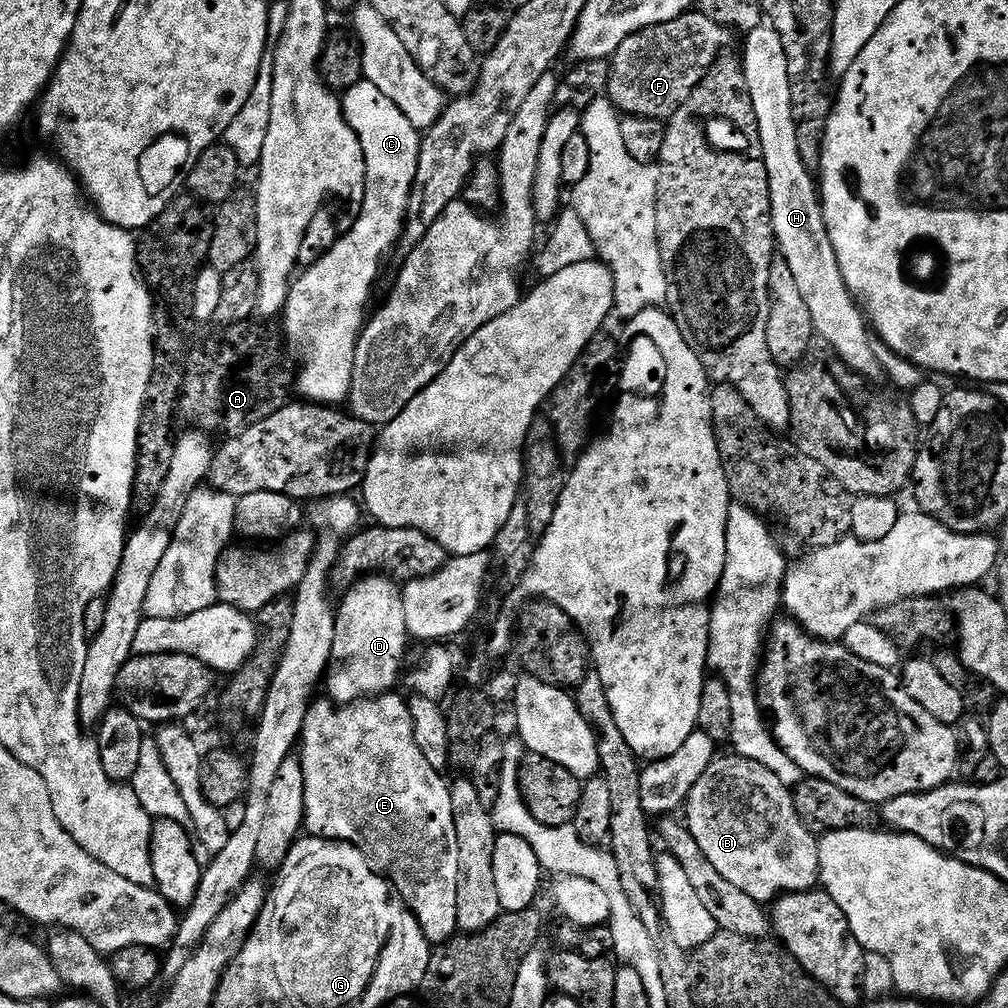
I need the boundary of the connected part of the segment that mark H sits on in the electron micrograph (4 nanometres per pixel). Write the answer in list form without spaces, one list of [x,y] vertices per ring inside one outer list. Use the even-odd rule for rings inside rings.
[[[763,24],[754,31],[747,33],[744,40],[746,40],[746,42],[744,44],[744,52],[742,51],[741,55],[741,64],[743,66],[744,73],[746,74],[747,89],[750,90],[751,101],[754,102],[755,118],[758,122],[759,141],[762,142],[763,162],[766,163],[767,184],[771,196],[771,224],[772,229],[775,232],[779,253],[787,262],[787,265],[790,266],[790,270],[793,271],[794,279],[797,280],[798,290],[801,291],[802,298],[805,299],[806,306],[810,309],[813,329],[819,336],[819,339],[826,341],[828,345],[839,354],[841,362],[845,364],[847,368],[851,368],[857,376],[863,376],[865,378],[871,378],[871,376],[876,375],[880,376],[882,369],[880,367],[879,360],[875,357],[874,350],[872,349],[873,341],[871,339],[868,340],[868,336],[870,337],[870,328],[867,323],[867,319],[860,311],[859,304],[856,303],[850,295],[848,287],[845,284],[845,279],[842,278],[841,267],[838,266],[837,254],[834,253],[833,243],[830,242],[829,232],[825,228],[823,205],[820,202],[819,189],[817,188],[815,177],[813,176],[813,173],[812,176],[809,173],[811,172],[809,165],[805,163],[801,156],[801,151],[798,150],[797,124],[793,114],[793,96],[790,94],[789,63],[786,62],[786,52],[782,47],[781,36],[778,35],[777,32],[770,26]]]

